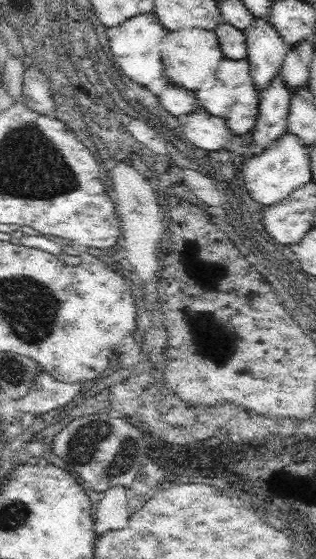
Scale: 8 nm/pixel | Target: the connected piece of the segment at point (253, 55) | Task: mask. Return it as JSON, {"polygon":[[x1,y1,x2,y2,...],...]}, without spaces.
{"polygon":[[265,18,254,19,242,30,245,35,251,78,259,93,280,74,283,59,291,49]]}

